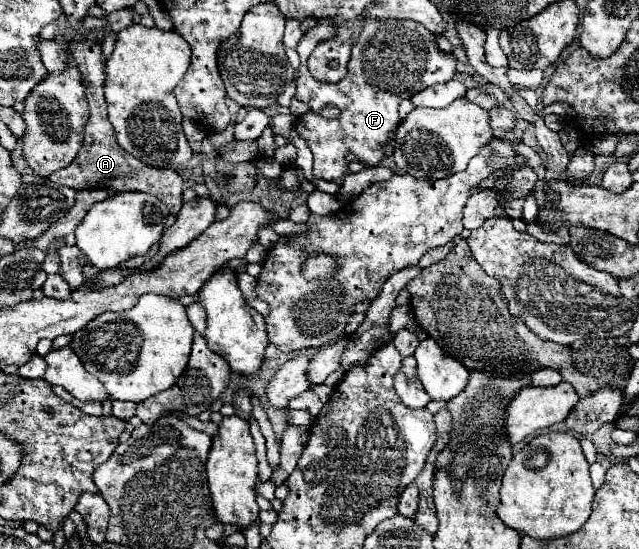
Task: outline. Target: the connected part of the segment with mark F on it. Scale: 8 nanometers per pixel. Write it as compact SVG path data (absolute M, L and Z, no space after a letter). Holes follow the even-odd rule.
M319 20L319 24L301 38L297 52L301 58L299 78L297 78L297 98L307 102L311 112L297 118L297 134L307 142L313 152L313 176L329 182L341 182L347 174L347 154L355 154L367 166L377 166L385 160L385 146L391 142L401 118L399 118L399 102L403 98L411 98L409 90L387 90L387 88L417 88L423 90L427 86L435 86L441 82L449 82L455 78L457 60L453 54L443 52L435 36L425 30L419 22L413 20L369 20L361 32L361 38L351 50L349 72L337 84L317 82L307 68L307 58L313 48L325 40L325 26L331 26L327 20ZM325 104L335 104L341 108L341 116L327 120L319 114Z

